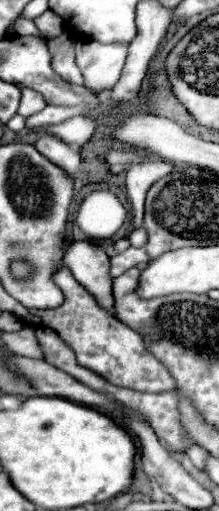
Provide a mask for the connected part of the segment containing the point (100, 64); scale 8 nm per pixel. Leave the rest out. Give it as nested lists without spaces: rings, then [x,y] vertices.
[[[79,40],[75,46],[77,64],[85,76],[85,82],[91,88],[105,88],[111,90],[117,84],[121,70],[125,66],[129,54],[129,42],[93,42],[93,40]]]

